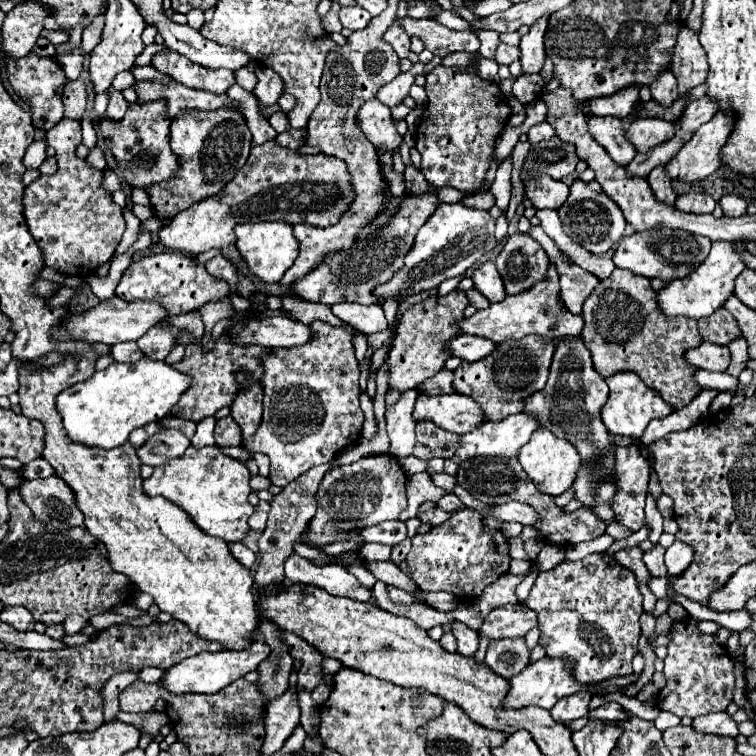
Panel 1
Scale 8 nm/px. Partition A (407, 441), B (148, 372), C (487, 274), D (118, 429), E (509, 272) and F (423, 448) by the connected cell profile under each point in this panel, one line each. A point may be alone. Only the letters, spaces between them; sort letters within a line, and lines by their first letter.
A
B D
C
E
F

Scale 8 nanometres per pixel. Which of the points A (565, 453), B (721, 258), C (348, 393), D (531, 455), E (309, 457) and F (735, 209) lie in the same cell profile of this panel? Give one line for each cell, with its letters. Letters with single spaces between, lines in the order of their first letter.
A D
B
C E
F

